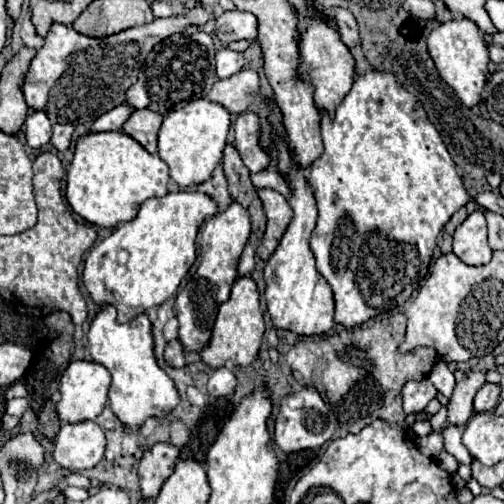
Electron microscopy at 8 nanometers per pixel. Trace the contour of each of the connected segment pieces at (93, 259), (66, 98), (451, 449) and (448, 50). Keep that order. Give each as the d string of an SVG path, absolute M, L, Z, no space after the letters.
M178 191L178 193L168 193L164 197L154 197L142 203L138 215L128 221L118 225L110 237L100 241L90 249L90 255L86 257L84 263L84 285L94 299L96 305L114 305L118 309L118 323L126 323L128 319L136 317L138 313L144 313L146 307L162 305L168 297L172 297L188 273L188 269L196 261L196 233L198 227L218 211L218 205L212 197L200 191Z
M196 5L184 15L170 19L154 19L152 23L124 29L120 33L96 39L86 37L72 27L54 23L46 35L44 47L32 59L30 71L24 83L24 97L28 107L34 111L44 111L52 123L72 123L90 125L94 119L118 107L126 101L126 91L136 83L140 67L152 47L172 33L182 33L188 25L204 25L212 13Z
M448 425L444 429L444 449L448 453L452 453L456 457L458 463L464 463L464 465L472 465L472 457L468 453L468 449L462 445L462 429L460 427L452 427Z
M470 19L460 21L448 21L442 23L438 29L434 29L428 37L428 53L440 73L440 77L456 91L460 101L466 107L474 107L480 103L482 89L486 85L488 77L488 49L482 39L480 29Z

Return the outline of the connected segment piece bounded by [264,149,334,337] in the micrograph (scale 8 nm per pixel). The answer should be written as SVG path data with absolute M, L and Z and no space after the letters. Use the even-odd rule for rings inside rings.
M288 149L278 151L278 167L280 173L288 179L292 187L290 207L294 211L294 217L274 251L274 255L268 259L266 265L266 303L268 313L272 317L274 327L288 329L296 335L322 335L328 333L334 327L334 299L332 289L328 287L326 279L316 271L316 259L310 249L310 235L316 227L316 201L312 195L312 189L308 187L302 169L294 163L292 153Z

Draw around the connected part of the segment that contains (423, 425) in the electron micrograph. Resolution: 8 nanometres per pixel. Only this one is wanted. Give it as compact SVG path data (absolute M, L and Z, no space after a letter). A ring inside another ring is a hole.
M414 421L410 425L410 433L412 433L412 437L426 437L432 433L432 427L428 421Z

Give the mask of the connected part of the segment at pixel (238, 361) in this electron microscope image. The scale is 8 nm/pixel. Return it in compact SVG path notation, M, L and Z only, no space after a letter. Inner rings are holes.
M240 275L234 281L230 299L220 305L210 343L200 351L200 359L212 369L216 367L234 369L236 365L250 365L260 351L262 335L264 335L264 315L260 309L260 291L250 275Z

